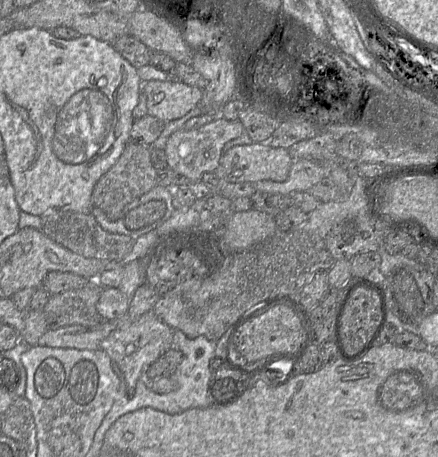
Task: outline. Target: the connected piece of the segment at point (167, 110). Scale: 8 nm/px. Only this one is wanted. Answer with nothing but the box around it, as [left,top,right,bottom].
[143,79,203,122]

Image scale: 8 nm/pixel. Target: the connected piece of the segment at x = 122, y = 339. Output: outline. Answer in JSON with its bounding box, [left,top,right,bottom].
[101,311,174,397]

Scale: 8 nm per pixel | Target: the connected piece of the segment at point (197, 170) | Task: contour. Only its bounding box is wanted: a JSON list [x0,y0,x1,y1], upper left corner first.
[165,115,244,183]

